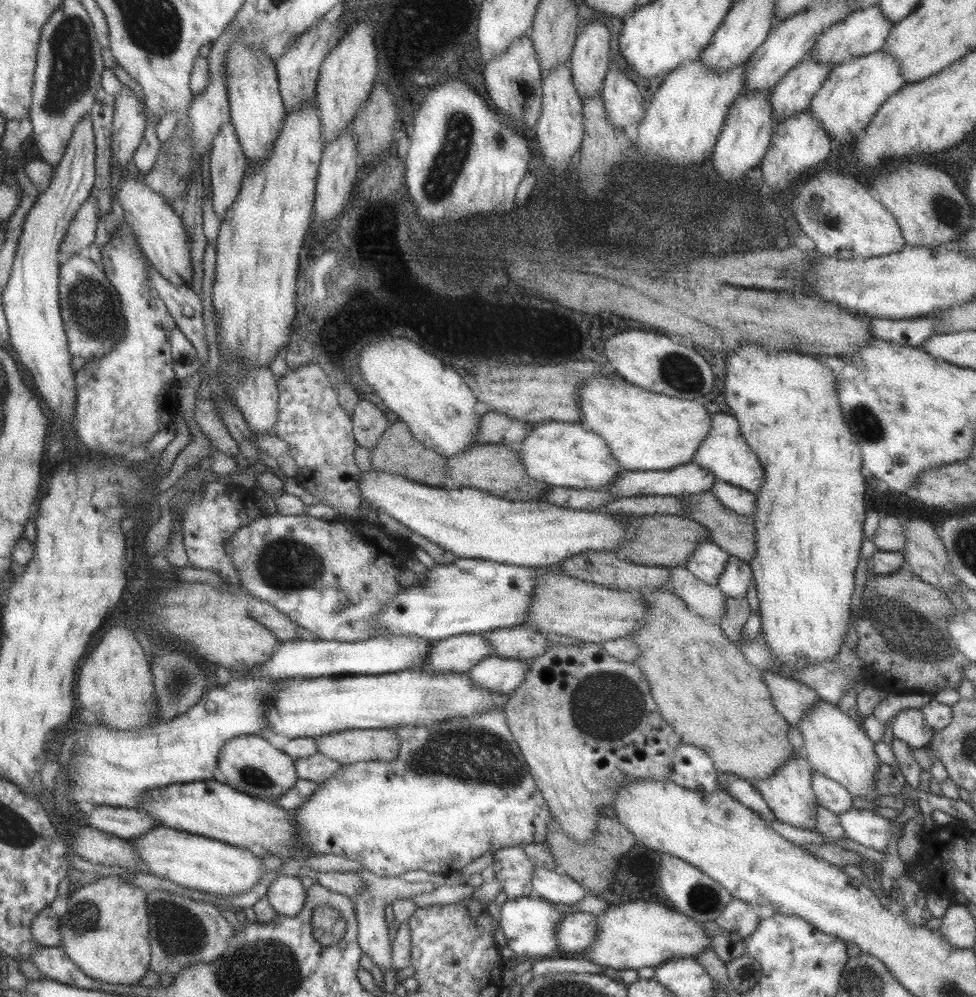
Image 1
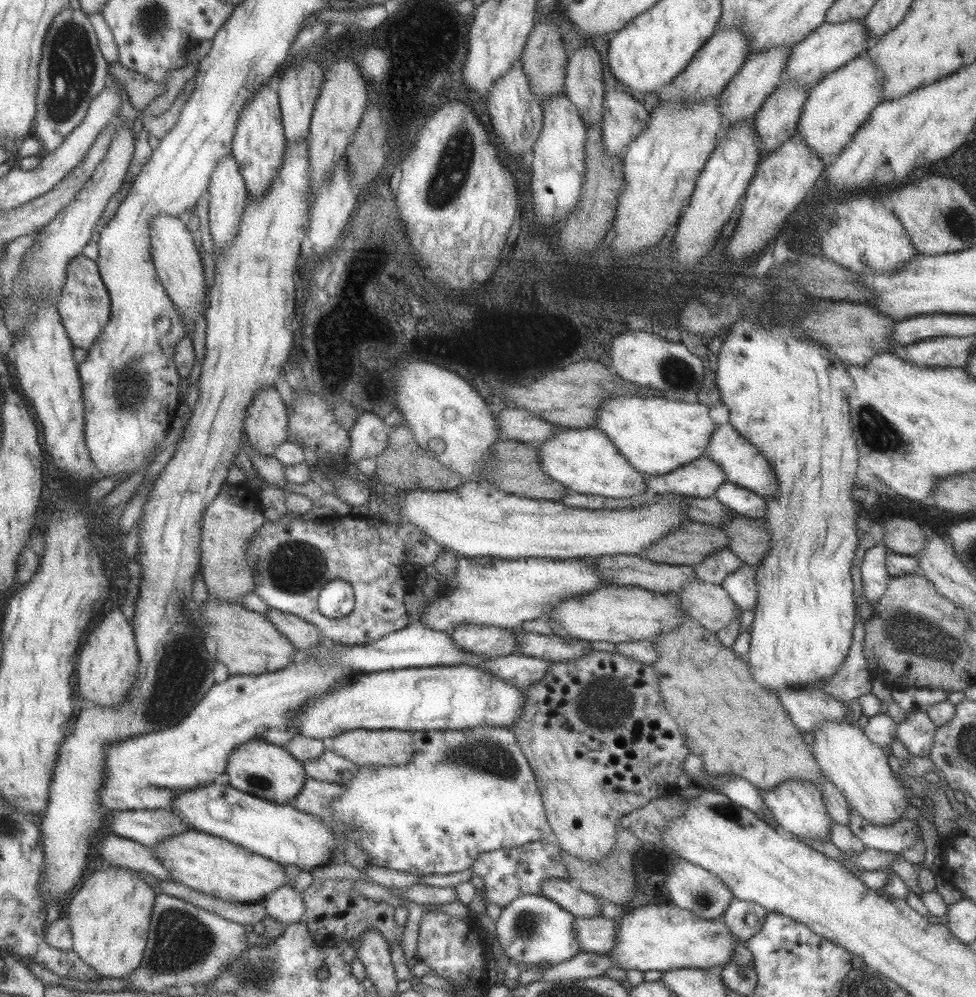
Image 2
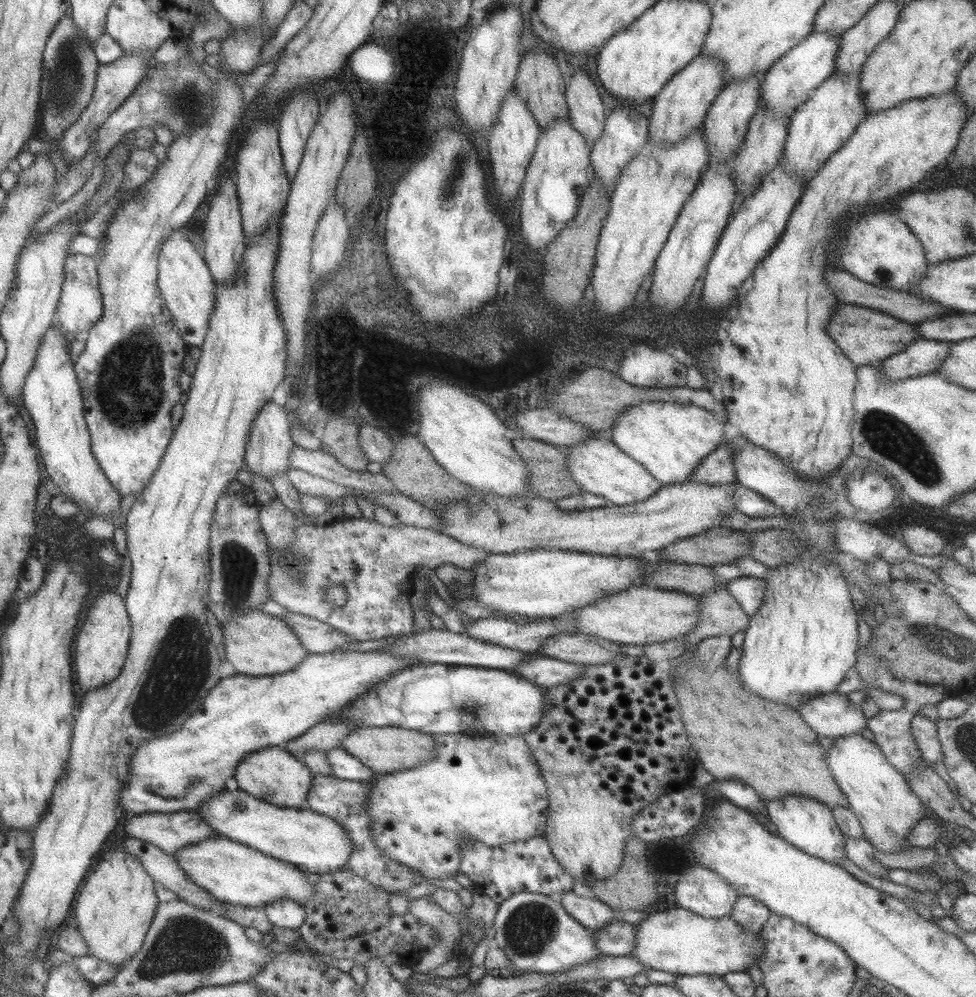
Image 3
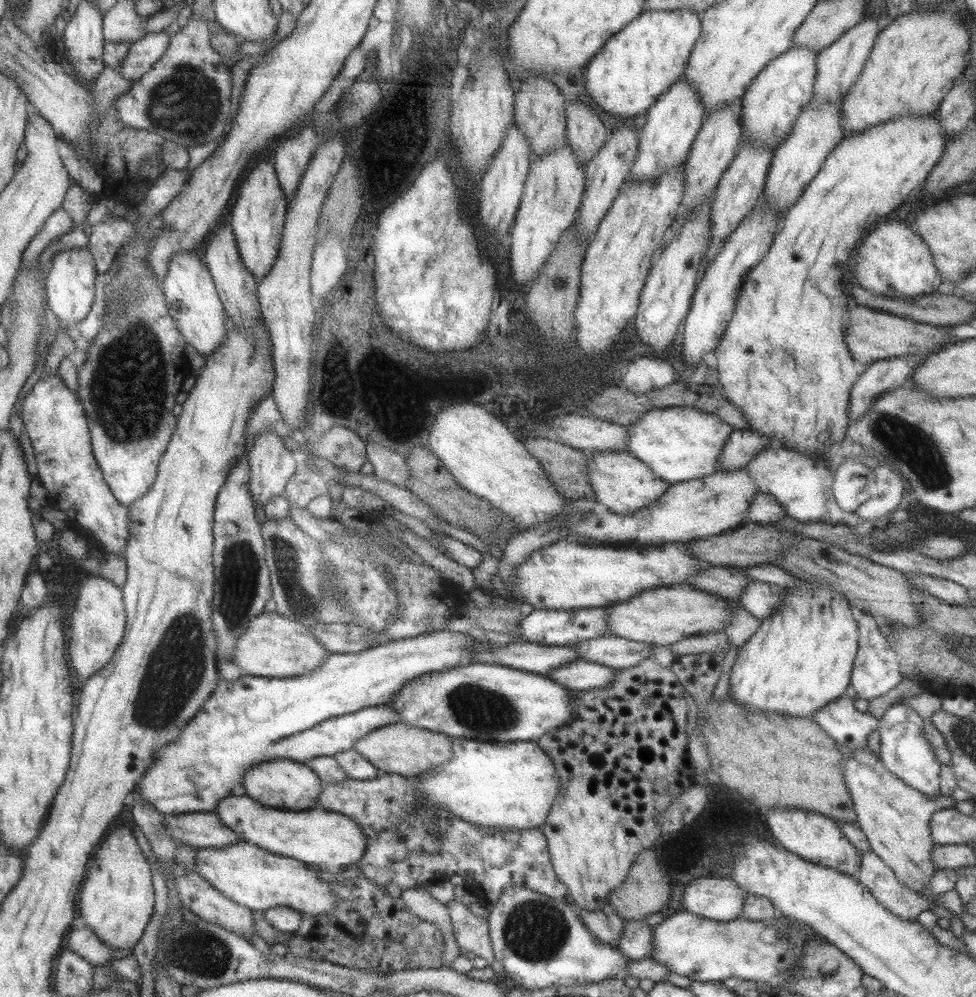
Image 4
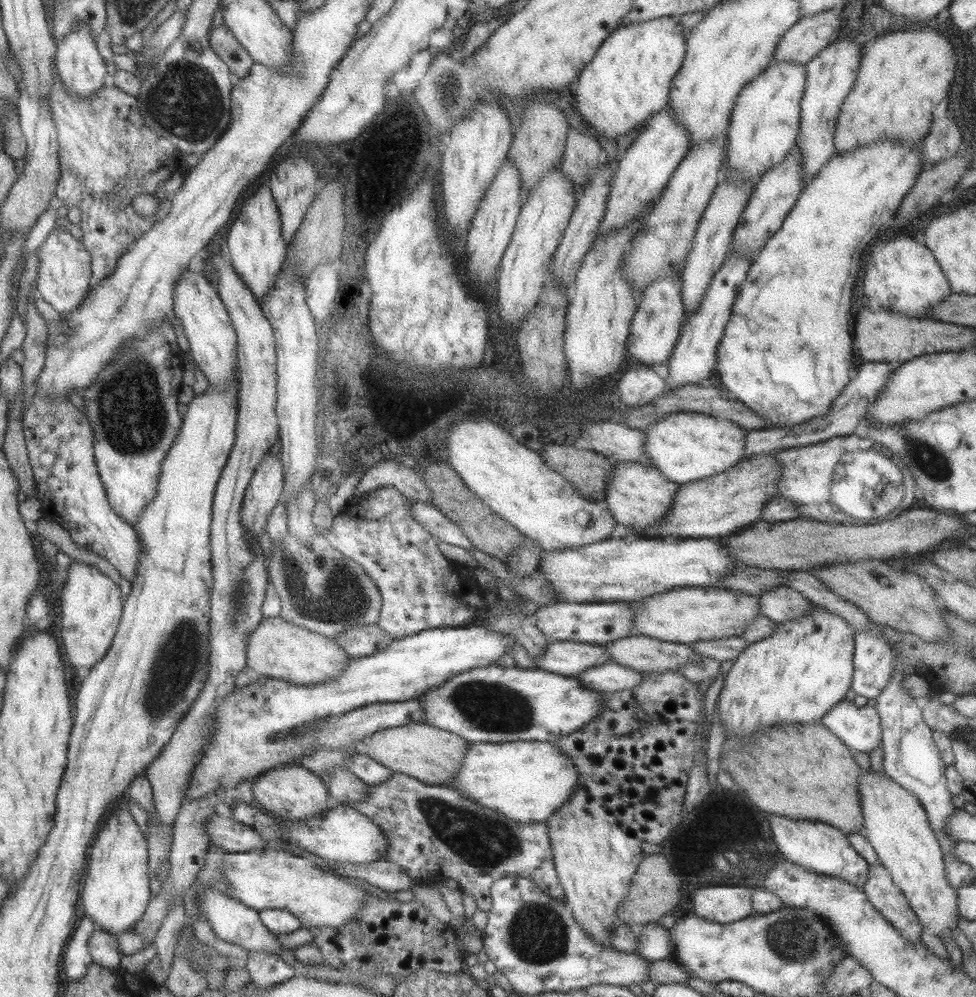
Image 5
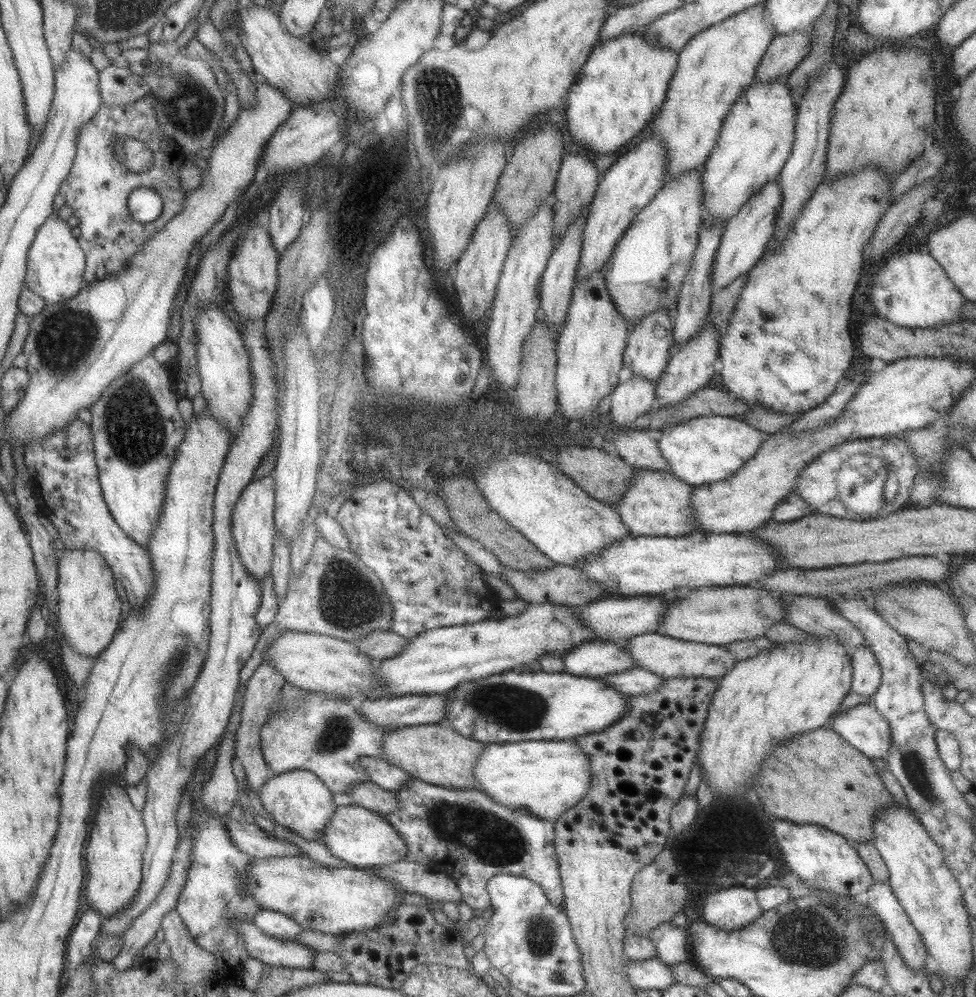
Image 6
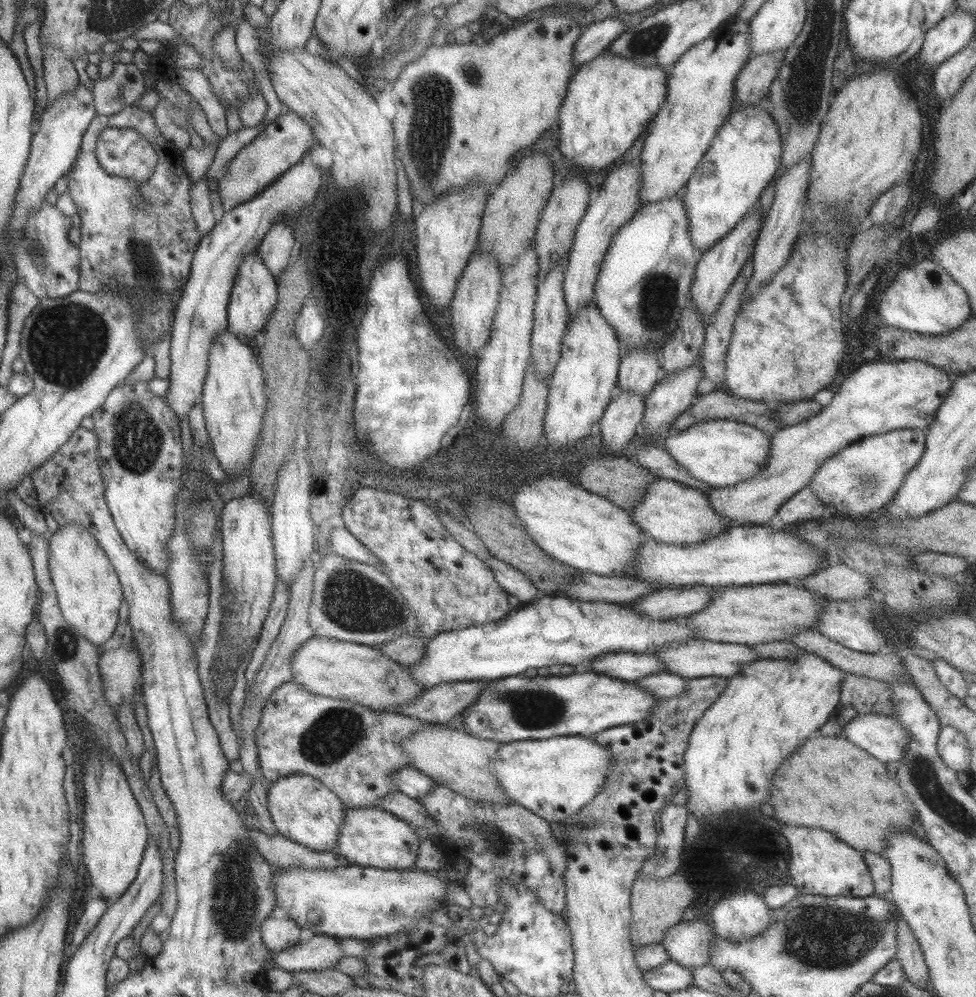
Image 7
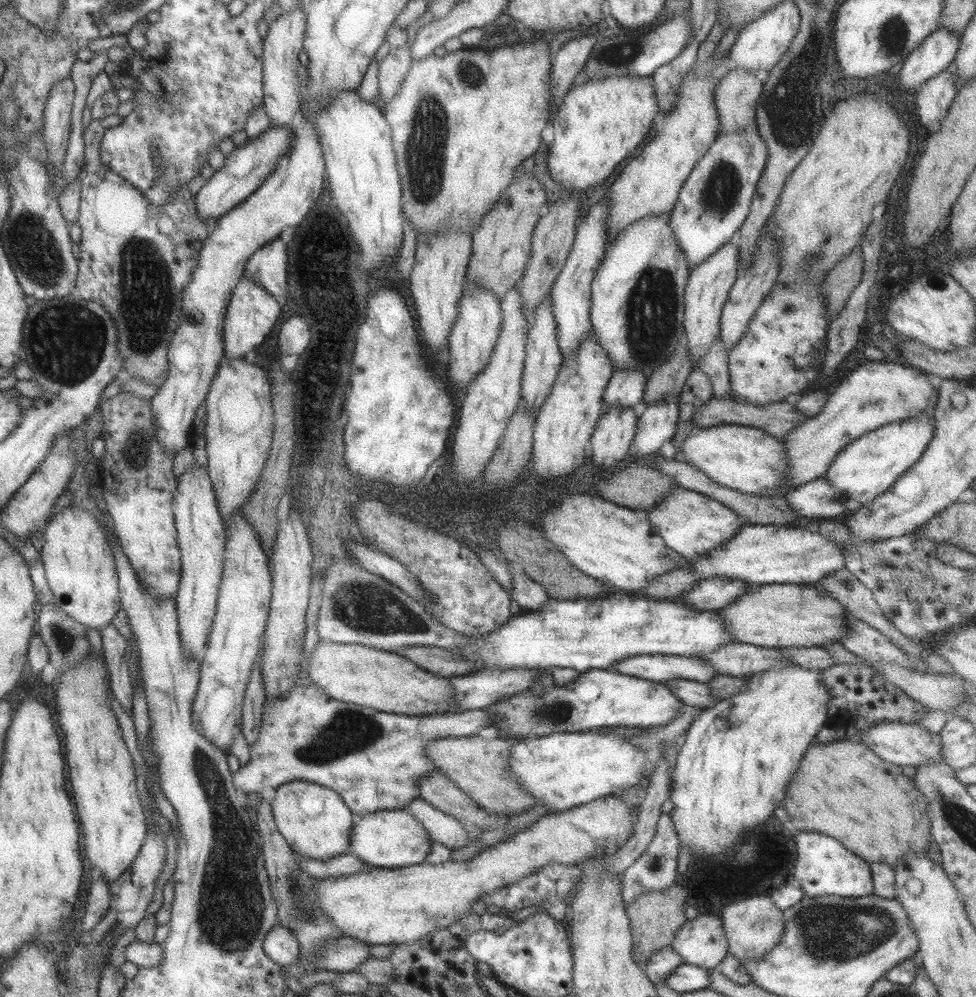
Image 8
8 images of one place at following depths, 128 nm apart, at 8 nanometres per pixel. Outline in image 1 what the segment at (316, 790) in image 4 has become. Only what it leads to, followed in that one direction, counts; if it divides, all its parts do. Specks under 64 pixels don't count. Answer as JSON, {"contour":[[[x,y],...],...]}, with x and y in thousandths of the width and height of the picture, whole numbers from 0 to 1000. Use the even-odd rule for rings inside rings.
{"contour":[[[248,737],[235,741],[224,751],[221,769],[228,777],[230,786],[233,786],[236,790],[276,804],[281,804],[291,794],[298,792],[306,782],[304,776],[302,776],[301,762],[289,753],[284,752],[284,750],[280,750],[276,744],[263,737]]]}

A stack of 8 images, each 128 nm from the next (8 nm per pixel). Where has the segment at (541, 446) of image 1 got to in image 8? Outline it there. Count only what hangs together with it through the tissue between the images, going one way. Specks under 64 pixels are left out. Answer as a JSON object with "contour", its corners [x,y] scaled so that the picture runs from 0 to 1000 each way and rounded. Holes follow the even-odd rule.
{"contour":[[[694,486],[673,508],[663,512],[662,518],[681,548],[707,564],[737,550],[757,532],[759,526],[755,517],[737,503]]]}

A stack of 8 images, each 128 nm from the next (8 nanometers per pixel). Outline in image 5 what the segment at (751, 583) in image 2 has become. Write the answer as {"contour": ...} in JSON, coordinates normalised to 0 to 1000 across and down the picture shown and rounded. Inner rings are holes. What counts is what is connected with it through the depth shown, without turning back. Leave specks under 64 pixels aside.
{"contour":[[[802,586],[776,598],[779,616],[795,625],[815,622],[832,614],[832,605],[810,589]]]}

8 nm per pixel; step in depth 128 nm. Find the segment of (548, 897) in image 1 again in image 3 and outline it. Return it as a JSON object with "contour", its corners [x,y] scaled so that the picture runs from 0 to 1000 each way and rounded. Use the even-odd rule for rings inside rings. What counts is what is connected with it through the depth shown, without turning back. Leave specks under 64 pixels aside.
{"contour":[[[586,894],[578,895],[573,905],[595,929],[610,935],[631,921],[631,917],[614,902],[592,899]]]}

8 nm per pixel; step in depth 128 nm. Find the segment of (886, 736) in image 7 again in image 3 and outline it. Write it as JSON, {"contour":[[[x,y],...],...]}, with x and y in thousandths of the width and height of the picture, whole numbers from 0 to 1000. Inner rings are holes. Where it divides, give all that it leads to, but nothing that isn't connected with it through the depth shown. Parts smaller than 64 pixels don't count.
{"contour":[[[858,693],[830,700],[815,714],[832,734],[849,741],[881,736],[888,727],[882,710],[874,707],[868,697]]]}

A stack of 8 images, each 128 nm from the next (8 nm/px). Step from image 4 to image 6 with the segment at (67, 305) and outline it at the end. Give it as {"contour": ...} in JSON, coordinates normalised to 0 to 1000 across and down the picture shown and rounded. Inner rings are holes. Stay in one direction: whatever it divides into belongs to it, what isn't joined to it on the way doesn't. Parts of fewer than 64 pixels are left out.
{"contour":[[[56,214],[50,216],[44,225],[40,227],[32,247],[28,250],[27,275],[25,286],[32,293],[41,298],[48,305],[65,305],[71,302],[84,289],[84,276],[87,273],[87,256],[81,248],[79,241],[73,237],[72,229],[67,222],[57,217]]]}

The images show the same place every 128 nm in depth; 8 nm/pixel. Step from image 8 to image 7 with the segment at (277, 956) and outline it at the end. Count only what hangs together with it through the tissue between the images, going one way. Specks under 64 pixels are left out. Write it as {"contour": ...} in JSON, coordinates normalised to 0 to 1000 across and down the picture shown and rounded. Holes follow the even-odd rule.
{"contour":[[[287,916],[276,918],[266,929],[267,943],[276,953],[292,953],[306,944],[307,929]]]}

